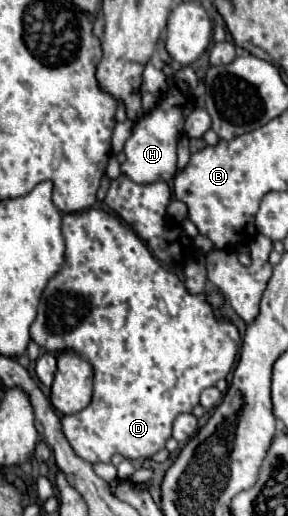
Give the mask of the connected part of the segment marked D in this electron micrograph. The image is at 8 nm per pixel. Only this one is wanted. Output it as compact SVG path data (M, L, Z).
M89 208L85 212L75 212L75 214L65 214L63 216L63 238L65 238L65 262L63 268L47 282L43 294L41 294L41 302L37 308L37 318L31 324L31 338L45 350L49 352L61 352L61 350L71 350L79 356L83 356L95 370L95 378L93 378L93 400L91 404L71 416L63 416L61 424L63 424L63 432L65 438L69 440L71 448L75 450L75 454L91 464L95 462L109 462L113 454L121 454L129 460L141 458L147 460L153 454L157 454L161 448L165 448L167 440L171 438L171 426L173 420L177 418L177 414L181 412L191 412L197 404L199 404L199 394L201 390L215 386L217 380L227 378L227 374L231 372L233 364L235 364L235 356L237 356L237 348L241 342L239 330L237 326L229 320L229 318L215 318L211 304L207 302L207 294L191 294L183 280L165 270L149 252L149 248L135 236L135 232L125 226L123 222L119 222L119 218L115 218L113 214L105 212L105 210L97 210L97 208Z

